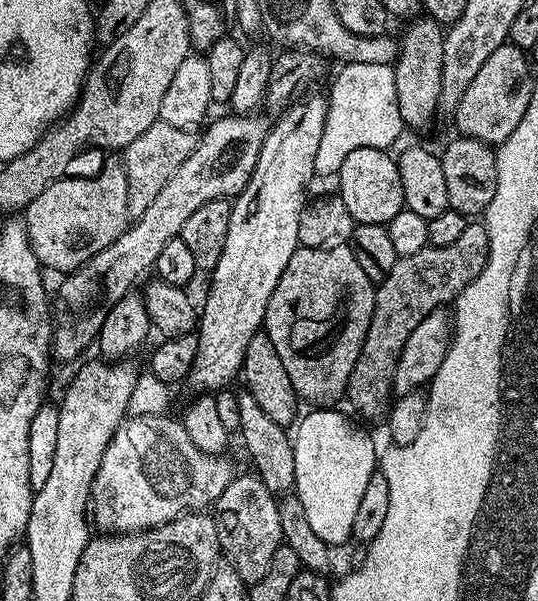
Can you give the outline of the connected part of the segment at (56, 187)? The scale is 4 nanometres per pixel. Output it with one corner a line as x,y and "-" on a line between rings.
119,159
108,160
104,164
104,169
97,176
92,176
87,180
84,176
69,175
62,180
56,180
34,202
30,202
28,207
23,209
22,219
24,229
30,240
30,246
34,254
39,258
41,265
45,269
53,268
59,274
75,272
81,268
98,250
110,246
114,238
118,238
124,233
124,229
130,223
128,215
128,183
126,182
126,170

